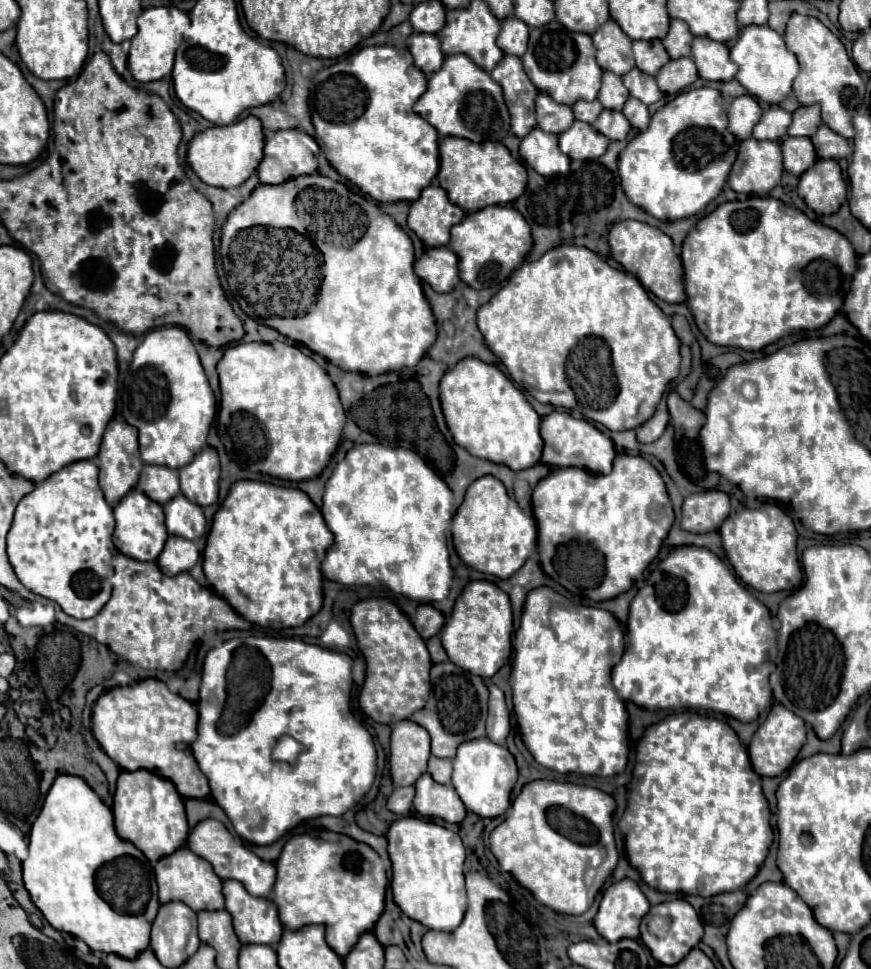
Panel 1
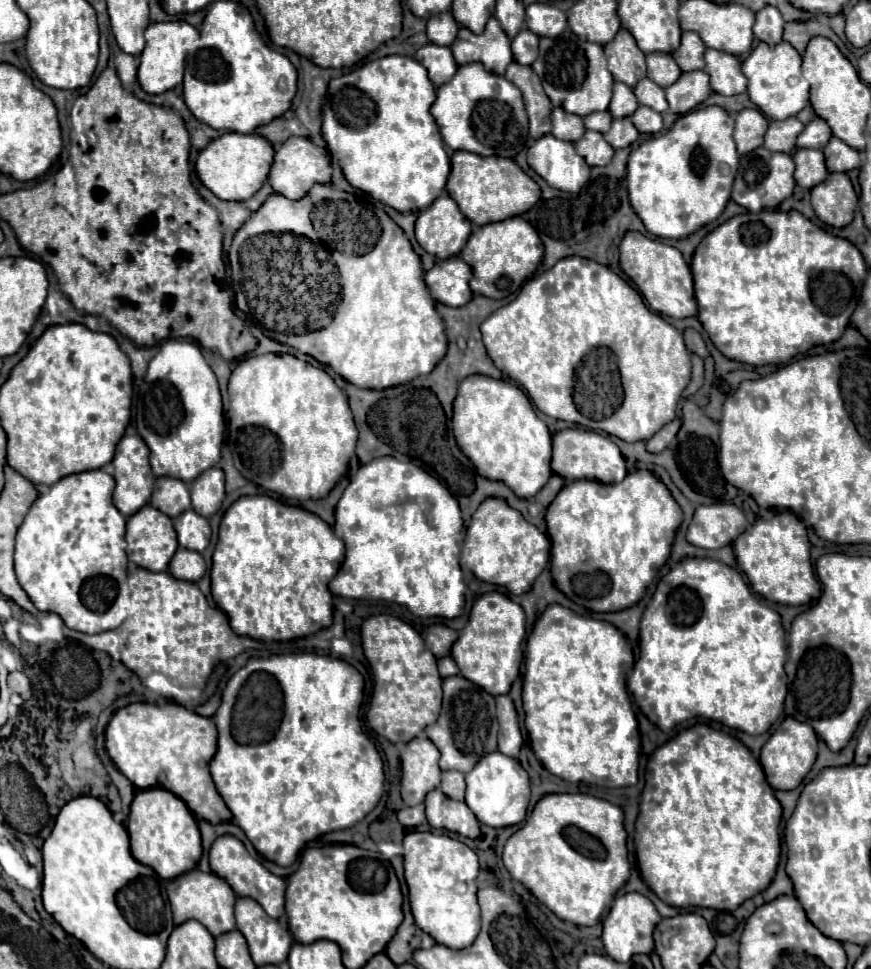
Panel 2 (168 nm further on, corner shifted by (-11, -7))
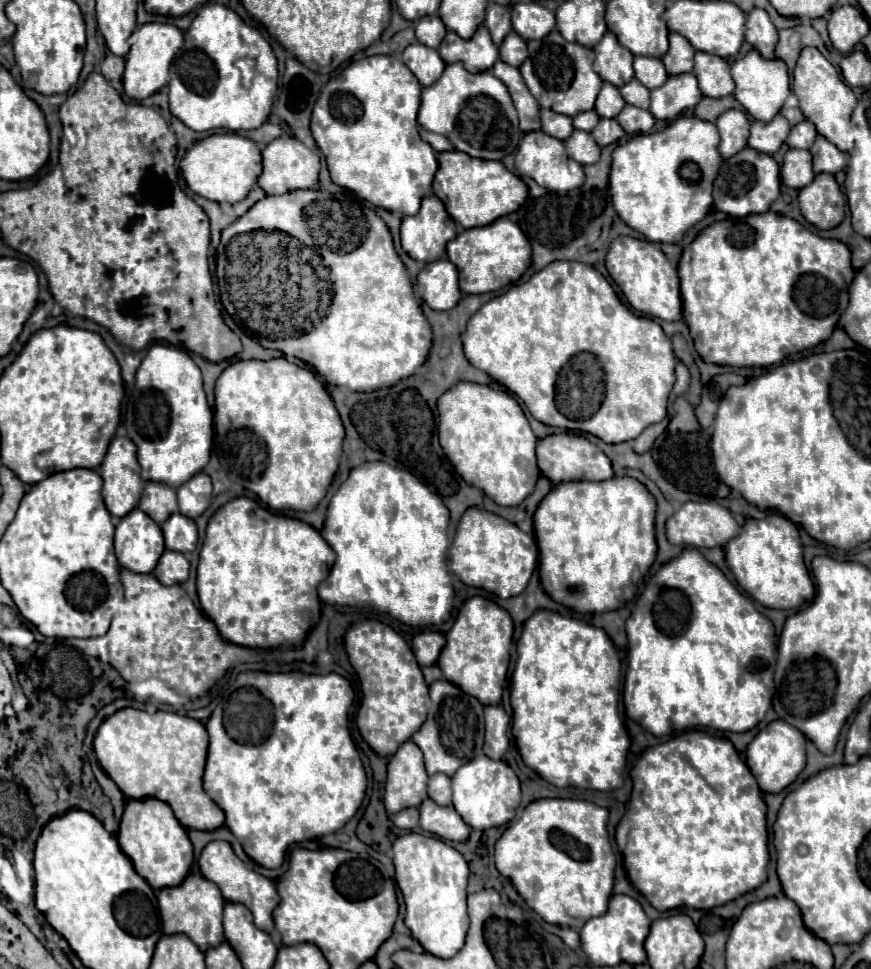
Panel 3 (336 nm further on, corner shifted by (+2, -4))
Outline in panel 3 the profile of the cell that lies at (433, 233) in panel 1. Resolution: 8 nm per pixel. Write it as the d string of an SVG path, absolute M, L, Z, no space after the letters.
M424 197L416 215L402 219L400 227L402 249L416 261L438 261L446 253L446 243L456 237L456 221L444 209L444 203L436 197Z

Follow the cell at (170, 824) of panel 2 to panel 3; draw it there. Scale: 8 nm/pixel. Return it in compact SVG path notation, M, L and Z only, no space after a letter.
M146 797L140 801L130 799L126 803L116 837L120 849L130 857L134 869L156 889L180 885L194 861L188 831L180 825L180 821L176 821L172 807L154 797Z

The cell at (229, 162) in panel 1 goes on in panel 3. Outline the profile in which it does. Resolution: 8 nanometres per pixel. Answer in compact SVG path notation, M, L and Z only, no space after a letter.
M214 133L188 149L180 161L180 169L188 187L196 195L216 203L238 203L256 185L256 179L262 173L262 157L252 139L246 139L238 133Z

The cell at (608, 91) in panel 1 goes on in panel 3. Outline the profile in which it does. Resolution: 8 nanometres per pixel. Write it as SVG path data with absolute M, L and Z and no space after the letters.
M604 83L600 93L598 93L594 109L596 109L596 113L600 113L600 117L612 119L612 117L616 117L622 111L624 105L626 105L626 101L622 99L618 87L614 87L612 83Z

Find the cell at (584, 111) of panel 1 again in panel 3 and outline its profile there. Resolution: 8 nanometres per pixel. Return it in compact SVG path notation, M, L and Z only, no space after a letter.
M584 111L584 113L578 113L572 121L574 121L574 127L576 127L576 129L592 131L592 129L598 125L600 117L598 117L598 113L596 113L596 111Z

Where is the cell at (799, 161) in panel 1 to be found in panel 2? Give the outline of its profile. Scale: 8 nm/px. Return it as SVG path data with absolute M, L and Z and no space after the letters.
M801 148L793 156L795 160L795 180L803 188L813 188L821 180L827 178L827 168L825 168L825 156L821 150L807 150Z

